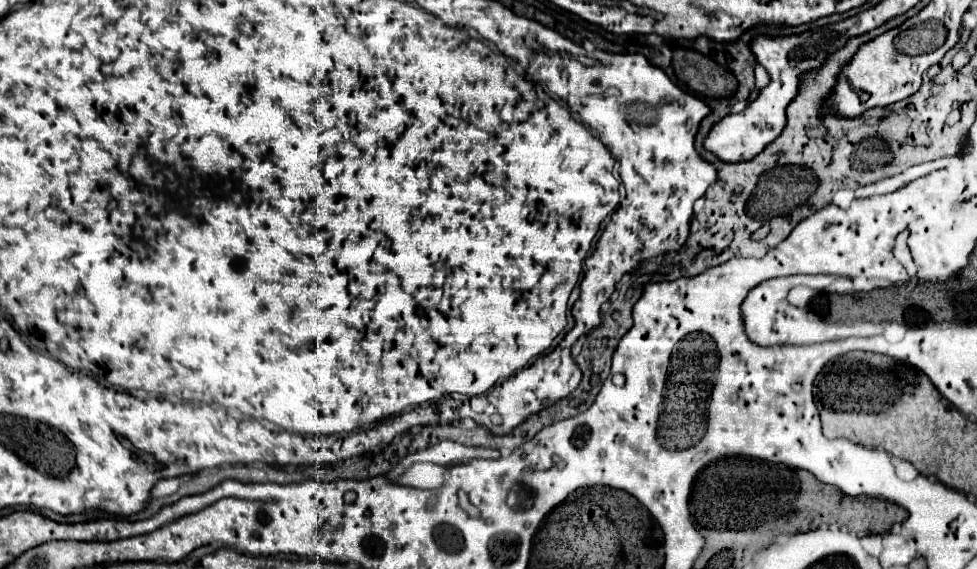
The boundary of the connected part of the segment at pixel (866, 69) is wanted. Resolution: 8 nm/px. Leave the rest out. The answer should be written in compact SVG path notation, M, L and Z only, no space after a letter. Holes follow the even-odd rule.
M892 28L890 32L884 32L858 48L858 52L852 56L852 60L842 68L842 74L846 78L842 78L842 76L838 78L834 92L822 104L822 112L830 110L838 118L856 118L874 106L888 106L892 102L904 100L922 86L924 72L932 64L938 64L944 58L944 54L950 50L950 48L944 48L944 44L942 44L942 48L938 48L926 56L898 54L892 46L892 40L898 32L900 32L900 28L898 30ZM842 80L846 80L846 82L842 82Z

